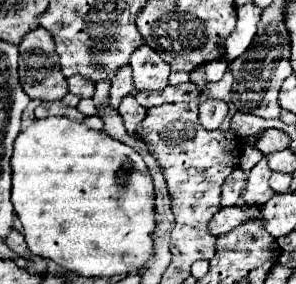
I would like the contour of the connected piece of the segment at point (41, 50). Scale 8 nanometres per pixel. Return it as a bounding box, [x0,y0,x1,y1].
[19,28,59,70]

